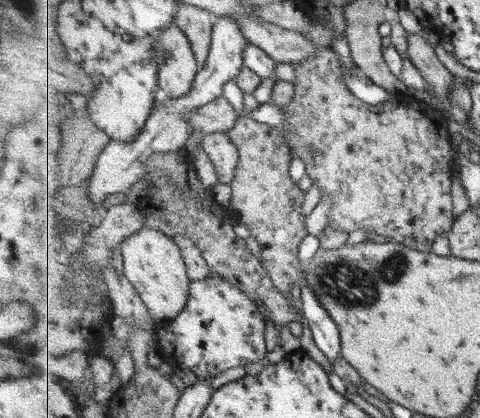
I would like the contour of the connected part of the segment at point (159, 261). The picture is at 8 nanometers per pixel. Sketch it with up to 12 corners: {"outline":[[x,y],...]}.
{"outline":[[154,228],[119,249],[157,324],[188,306],[192,280],[173,237]]}

